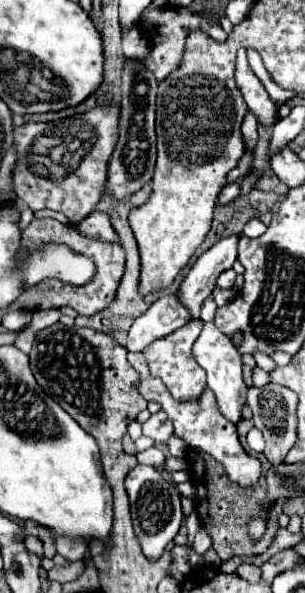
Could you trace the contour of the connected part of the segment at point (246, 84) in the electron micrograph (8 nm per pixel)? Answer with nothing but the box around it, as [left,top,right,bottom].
[236,49,276,125]

